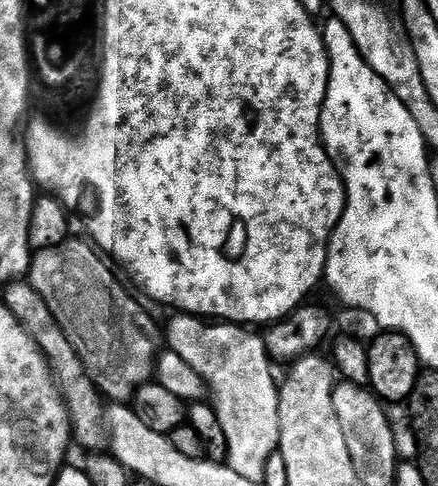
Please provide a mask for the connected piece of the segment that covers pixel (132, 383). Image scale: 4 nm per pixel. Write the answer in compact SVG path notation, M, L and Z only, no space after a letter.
M73 242L36 252L27 279L47 301L47 309L55 313L55 321L59 321L67 341L75 345L75 353L79 353L102 396L121 405L154 378L159 323L157 327L156 321L121 288L113 276L114 268L88 242Z

